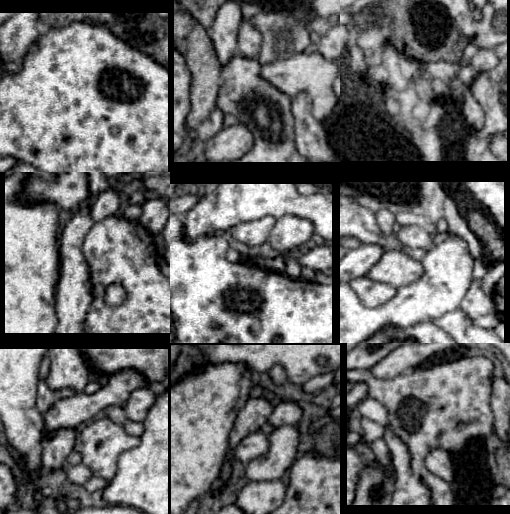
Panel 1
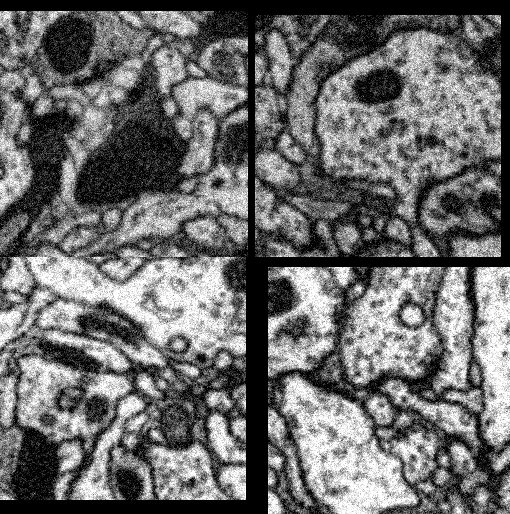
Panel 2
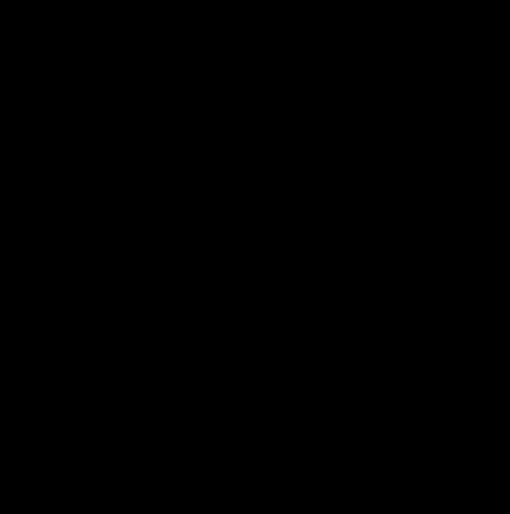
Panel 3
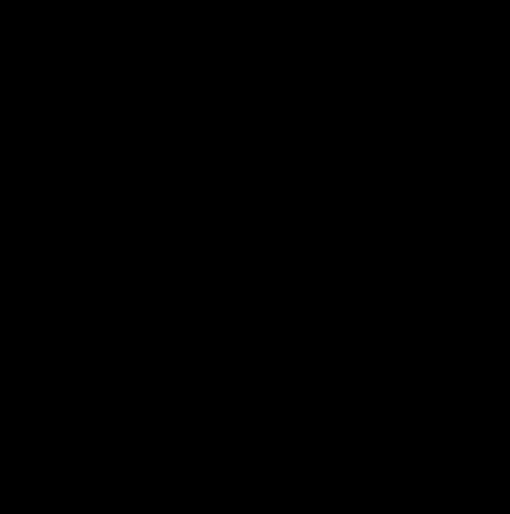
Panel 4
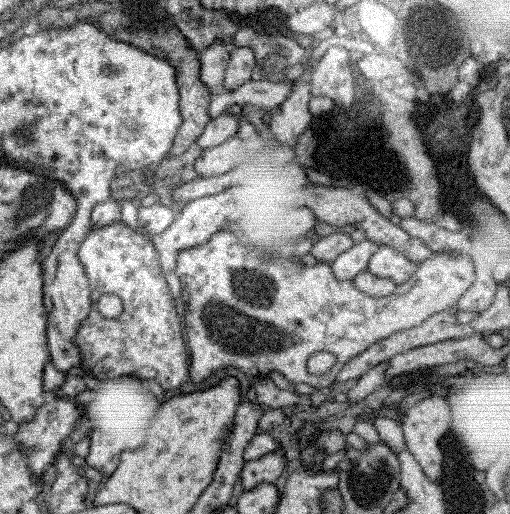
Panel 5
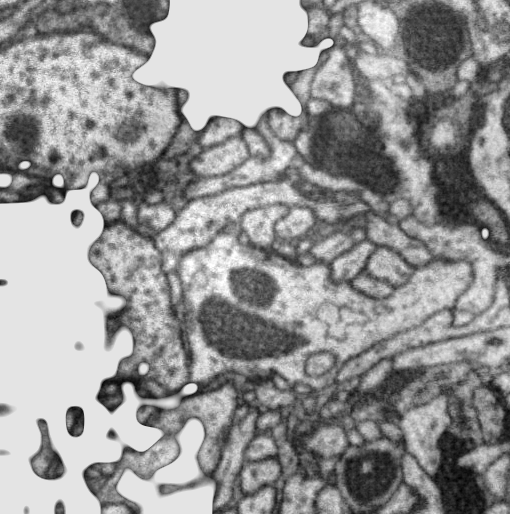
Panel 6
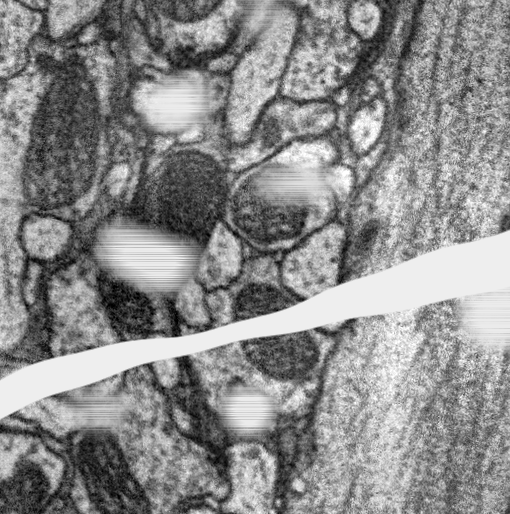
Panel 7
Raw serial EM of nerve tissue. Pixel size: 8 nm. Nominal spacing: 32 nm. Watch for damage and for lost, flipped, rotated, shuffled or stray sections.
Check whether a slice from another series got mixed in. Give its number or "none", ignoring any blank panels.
7

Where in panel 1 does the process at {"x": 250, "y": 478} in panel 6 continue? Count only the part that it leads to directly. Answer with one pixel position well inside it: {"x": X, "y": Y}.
{"x": 284, "y": 440}

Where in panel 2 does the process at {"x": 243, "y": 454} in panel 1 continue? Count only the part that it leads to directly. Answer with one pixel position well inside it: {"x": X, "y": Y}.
{"x": 241, "y": 427}

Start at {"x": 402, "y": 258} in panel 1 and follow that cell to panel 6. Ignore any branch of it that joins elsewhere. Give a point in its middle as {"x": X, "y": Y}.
{"x": 386, "y": 265}

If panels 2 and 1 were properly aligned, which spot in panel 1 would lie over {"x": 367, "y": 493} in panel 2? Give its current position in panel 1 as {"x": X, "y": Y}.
{"x": 152, "y": 490}

